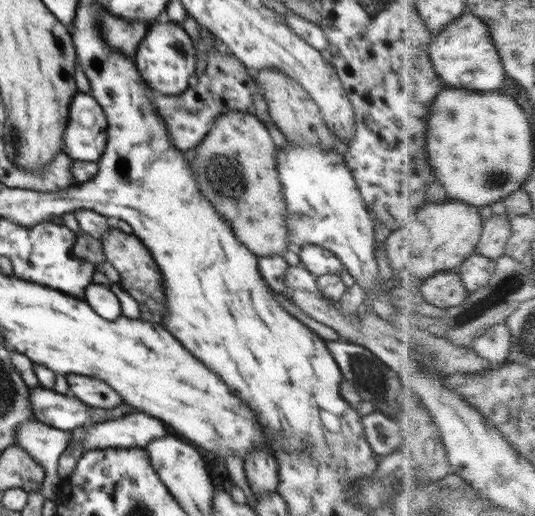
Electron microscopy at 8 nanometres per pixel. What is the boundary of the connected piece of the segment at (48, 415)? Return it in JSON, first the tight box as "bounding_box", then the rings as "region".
{"bounding_box":[28,386,91,432],"region":[[[42,386],[29,388],[28,401],[34,420],[55,429],[71,432],[91,421],[90,407],[76,399]]]}

